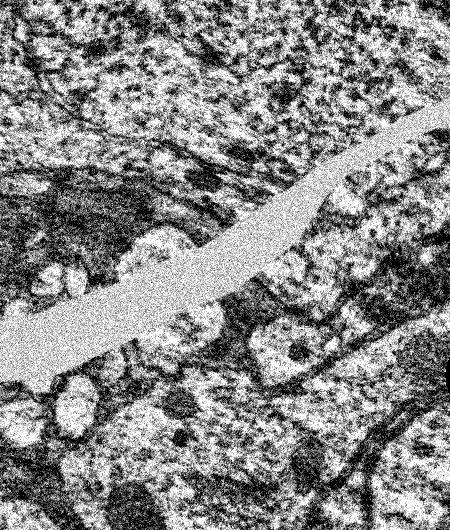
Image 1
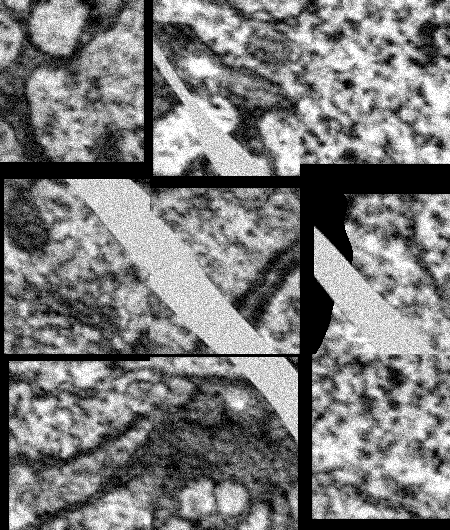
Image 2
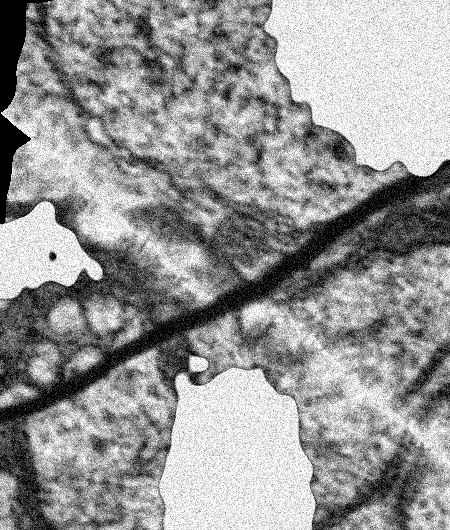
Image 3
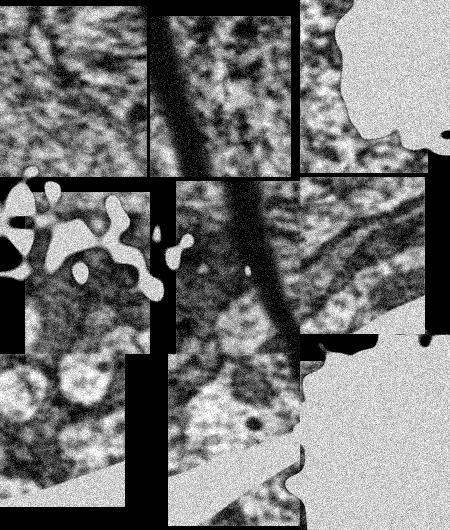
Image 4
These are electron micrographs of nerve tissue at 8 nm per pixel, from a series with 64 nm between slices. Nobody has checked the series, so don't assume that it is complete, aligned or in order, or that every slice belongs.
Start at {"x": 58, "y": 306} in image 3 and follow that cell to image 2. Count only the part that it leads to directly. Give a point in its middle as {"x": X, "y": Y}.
{"x": 198, "y": 495}

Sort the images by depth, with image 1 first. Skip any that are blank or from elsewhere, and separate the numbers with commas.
1, 4, 2, 3

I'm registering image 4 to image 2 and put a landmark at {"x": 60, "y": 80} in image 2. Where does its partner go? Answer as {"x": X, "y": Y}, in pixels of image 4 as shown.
{"x": 90, "y": 424}

